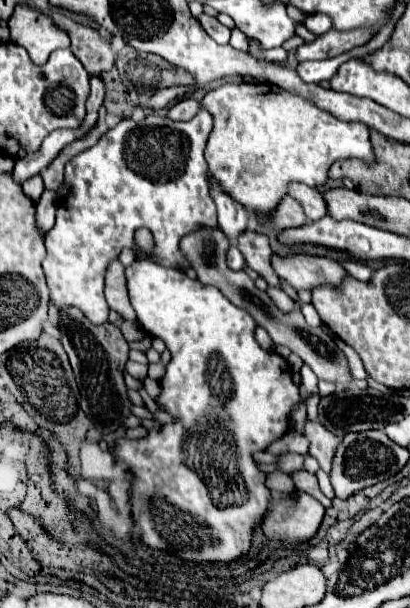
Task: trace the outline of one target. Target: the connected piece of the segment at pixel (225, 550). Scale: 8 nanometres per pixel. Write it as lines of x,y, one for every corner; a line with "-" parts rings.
146,260
132,262
132,266
126,268
126,278
128,278
130,302
132,302
132,306
136,310
140,326
150,336
162,338
166,348
172,354
172,360
166,366
166,374
160,380
160,388
162,390
156,396
156,404
164,412
168,412
174,418
174,422
172,424
162,424
162,428
158,428
158,430
148,430
146,438
138,438
138,440
118,438
114,448
112,448
112,454
114,454
116,462
124,462
128,472
134,478
132,486
130,486
130,506
132,506
134,524
142,532
140,534
142,544
146,544
152,550
162,550
162,552
174,554
176,558
180,558
184,562
196,562
196,564
202,564
202,562
224,562
224,564
230,564
230,562
238,560
240,556
248,554
248,550
252,546
252,534
264,522
264,518
268,514
268,508
270,508
270,500
272,500
272,494
270,494
270,490
266,486
266,476
268,474
264,470
260,470
260,464
254,460
254,454
256,452
264,452
274,440
282,438
290,430
292,412
302,402
300,390
292,382
292,370
290,370
288,362
282,356
278,356
276,352
272,352
272,350
262,350
258,346
258,342
254,340
254,328
256,328
254,318
250,314
246,314
242,308
234,306
218,288
202,286
198,280
188,278
180,270
174,270
174,268
170,270
170,268
164,268
164,266
158,266
154,262
146,262

